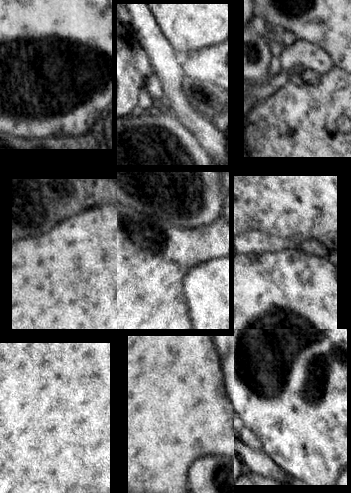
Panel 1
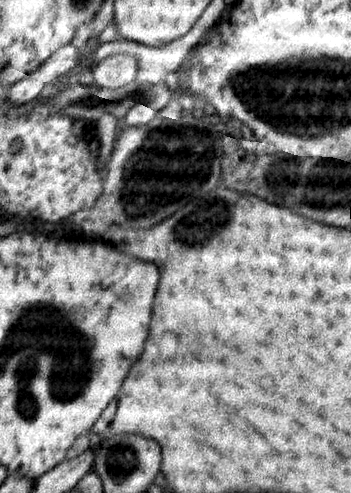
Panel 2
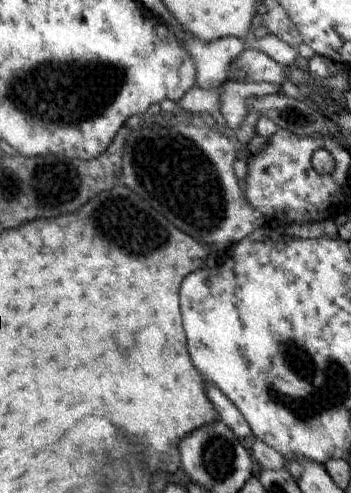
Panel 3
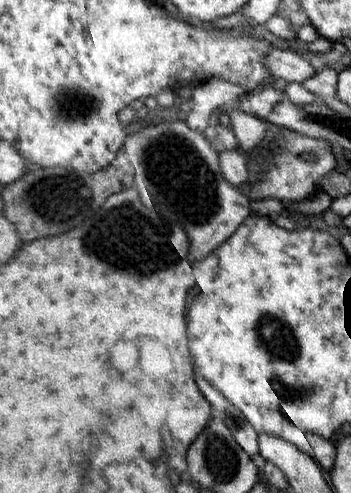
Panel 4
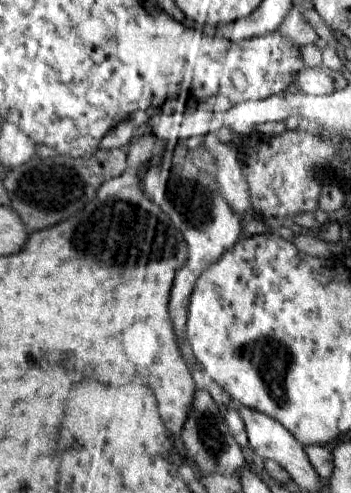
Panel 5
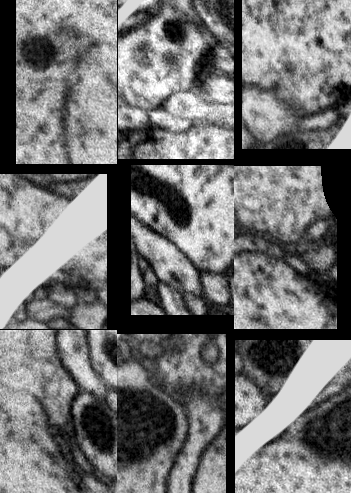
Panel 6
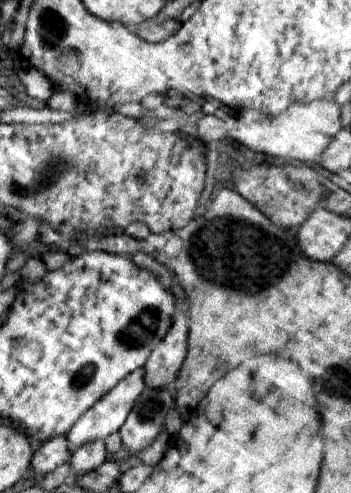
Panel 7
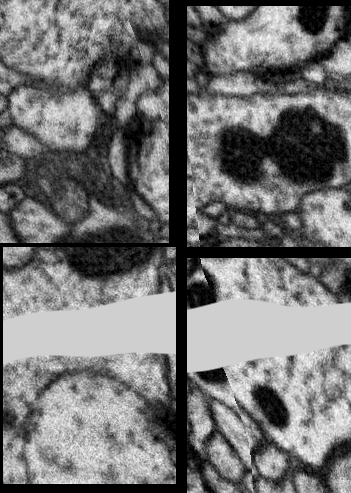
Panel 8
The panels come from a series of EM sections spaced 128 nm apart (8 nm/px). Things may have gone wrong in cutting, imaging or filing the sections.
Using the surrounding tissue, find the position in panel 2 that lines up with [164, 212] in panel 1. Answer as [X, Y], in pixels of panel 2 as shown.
[168, 202]

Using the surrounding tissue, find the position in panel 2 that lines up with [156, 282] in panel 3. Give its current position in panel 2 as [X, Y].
[182, 279]

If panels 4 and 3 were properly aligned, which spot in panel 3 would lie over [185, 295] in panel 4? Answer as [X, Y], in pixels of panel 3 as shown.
[179, 283]

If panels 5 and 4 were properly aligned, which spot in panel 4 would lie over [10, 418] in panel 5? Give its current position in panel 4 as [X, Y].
[16, 430]

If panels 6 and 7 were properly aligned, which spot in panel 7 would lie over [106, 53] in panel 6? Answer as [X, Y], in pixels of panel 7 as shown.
[264, 378]

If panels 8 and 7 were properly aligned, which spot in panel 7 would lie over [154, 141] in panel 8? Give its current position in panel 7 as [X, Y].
[191, 147]

